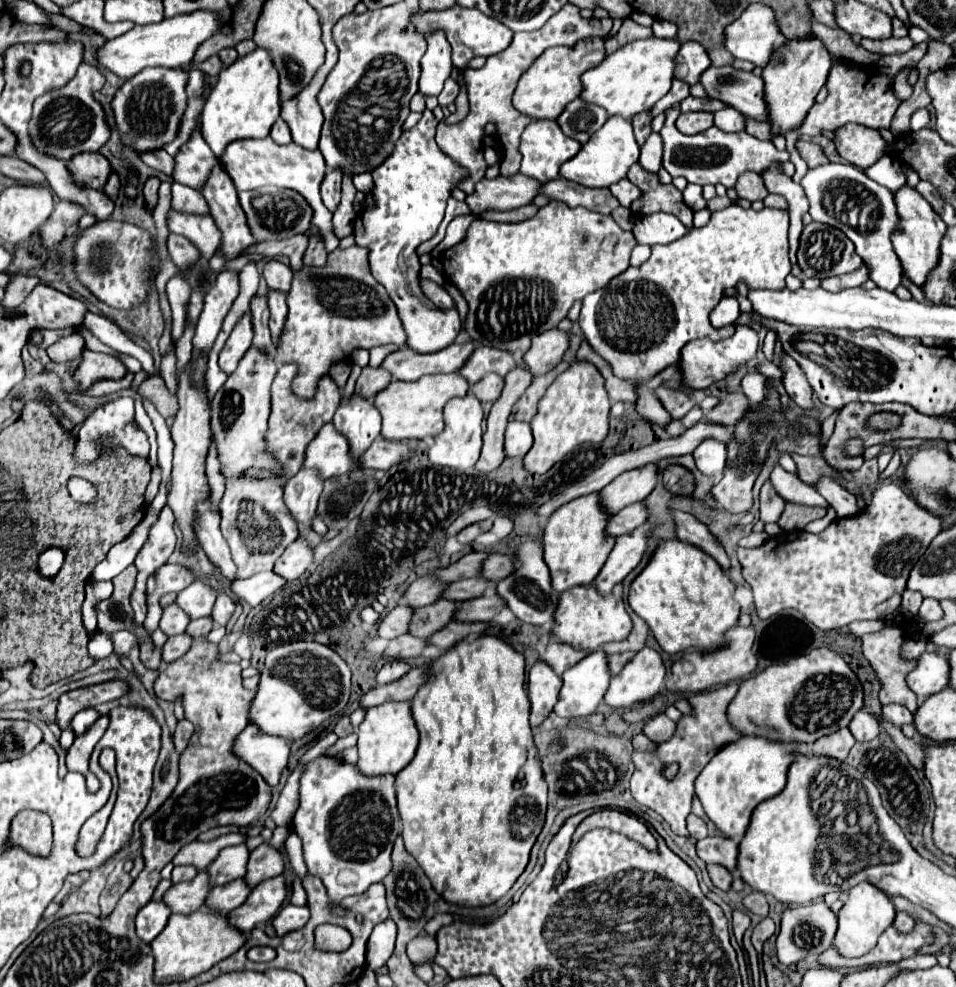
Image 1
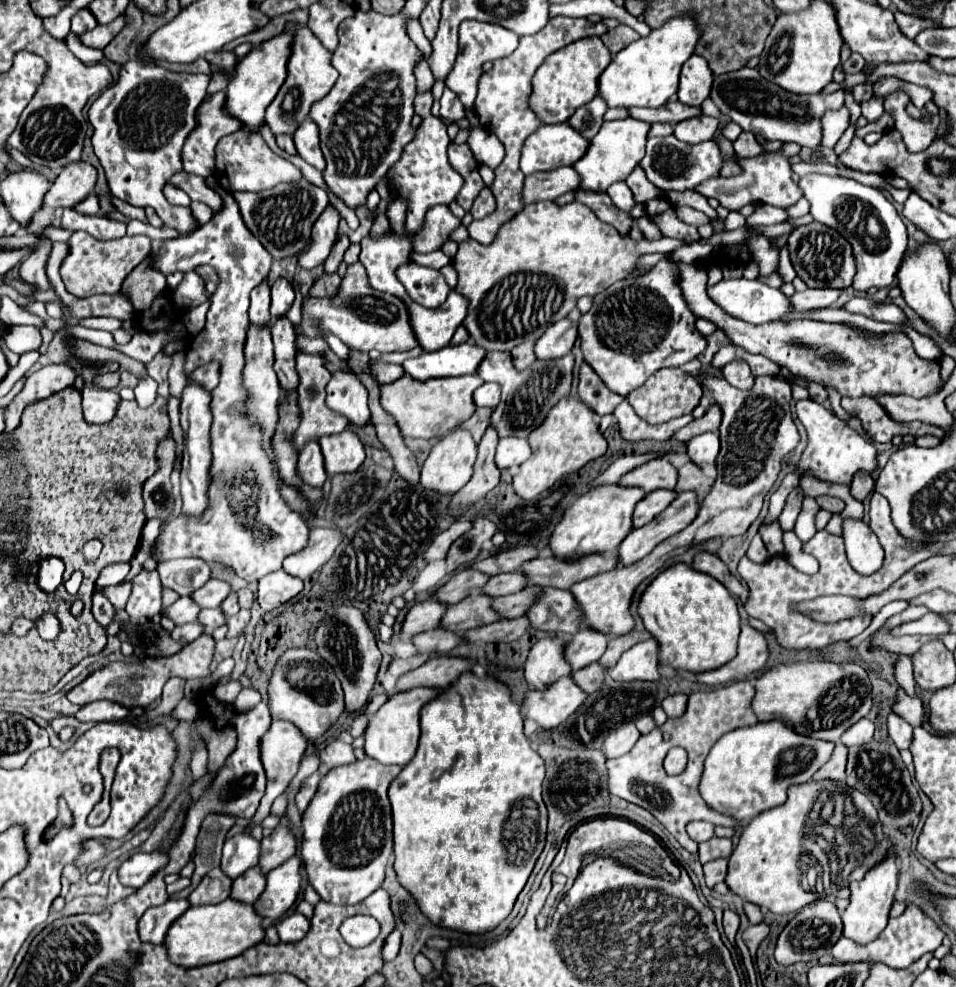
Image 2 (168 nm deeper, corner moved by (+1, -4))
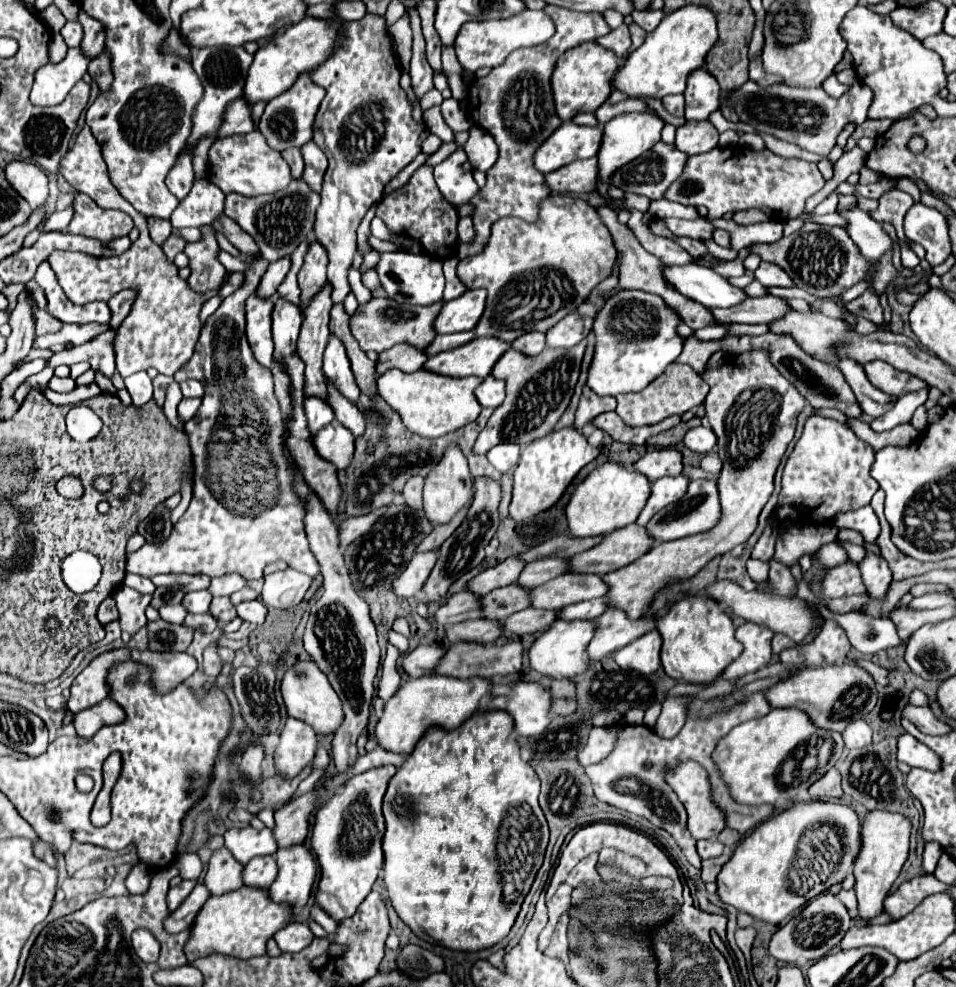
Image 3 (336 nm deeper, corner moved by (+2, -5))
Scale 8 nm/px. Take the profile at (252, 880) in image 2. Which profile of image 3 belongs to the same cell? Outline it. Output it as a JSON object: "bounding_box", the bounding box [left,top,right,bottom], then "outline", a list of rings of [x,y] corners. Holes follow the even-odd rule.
{"bounding_box":[243,856,277,888],"outline":[[[259,856],[253,858],[243,872],[243,882],[245,886],[259,886],[259,888],[269,888],[273,880],[277,878],[277,862],[273,856]]]}

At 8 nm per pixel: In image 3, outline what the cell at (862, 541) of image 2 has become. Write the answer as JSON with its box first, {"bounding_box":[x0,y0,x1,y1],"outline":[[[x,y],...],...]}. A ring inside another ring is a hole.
{"bounding_box":[859,552,893,600],"outline":[[[867,552],[865,560],[859,562],[859,570],[861,570],[861,576],[863,576],[863,584],[867,588],[867,594],[871,598],[883,600],[885,594],[887,594],[887,588],[893,580],[885,558],[881,558],[879,554]]]}

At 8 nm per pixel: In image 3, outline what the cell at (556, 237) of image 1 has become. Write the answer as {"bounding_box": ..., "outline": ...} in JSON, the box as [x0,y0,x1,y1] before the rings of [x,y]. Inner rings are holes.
{"bounding_box":[457,194,617,342],"outline":[[[563,194],[547,196],[535,224],[527,224],[519,218],[497,220],[483,252],[459,260],[457,266],[457,274],[467,288],[485,288],[489,292],[487,310],[475,328],[475,336],[495,336],[503,338],[505,342],[513,342],[521,334],[527,334],[527,330],[547,332],[563,316],[575,312],[579,304],[589,298],[591,290],[611,274],[615,256],[617,250],[607,226],[603,224],[597,210],[581,198]]]}

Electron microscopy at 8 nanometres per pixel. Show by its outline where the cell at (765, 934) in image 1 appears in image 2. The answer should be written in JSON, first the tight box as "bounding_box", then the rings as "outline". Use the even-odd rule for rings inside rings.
{"bounding_box":[744,923,770,955],"outline":[[[760,923],[760,925],[750,925],[746,931],[744,931],[744,943],[748,945],[748,949],[750,949],[750,953],[752,955],[756,955],[756,949],[758,949],[758,945],[768,937],[768,931],[770,931],[770,927],[766,925],[766,923]]]}

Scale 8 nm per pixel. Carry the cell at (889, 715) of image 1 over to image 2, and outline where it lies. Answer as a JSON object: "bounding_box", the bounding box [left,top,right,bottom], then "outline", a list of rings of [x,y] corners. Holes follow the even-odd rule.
{"bounding_box":[888,713,912,749],"outline":[[[890,713],[888,715],[888,735],[892,737],[898,749],[908,749],[912,741],[912,725],[908,725],[908,721],[904,721],[900,715]]]}

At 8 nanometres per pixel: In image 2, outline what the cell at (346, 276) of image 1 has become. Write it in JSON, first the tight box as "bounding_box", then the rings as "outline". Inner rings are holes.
{"bounding_box":[300,261,416,353],"outline":[[[360,261],[348,265],[340,289],[334,297],[304,297],[300,331],[312,339],[324,339],[324,329],[334,333],[350,349],[358,351],[378,349],[380,353],[392,353],[410,351],[416,347],[416,337],[412,337],[412,329],[408,327],[408,311],[404,309],[404,303],[398,297],[392,297],[390,293],[372,289],[368,285],[366,269]]]}

